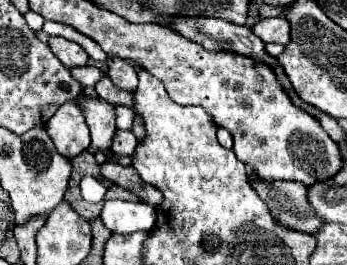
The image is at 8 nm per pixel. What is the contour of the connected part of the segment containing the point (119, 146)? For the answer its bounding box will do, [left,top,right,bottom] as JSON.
[112,130,138,156]

